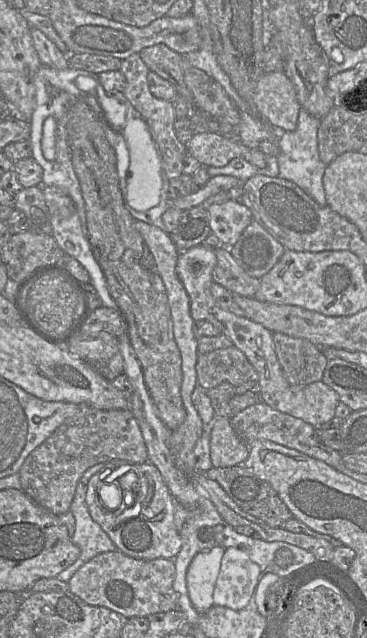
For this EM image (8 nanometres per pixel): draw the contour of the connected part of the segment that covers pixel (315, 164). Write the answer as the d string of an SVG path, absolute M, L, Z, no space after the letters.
M301 108L298 117L297 128L294 131L286 131L278 140L279 152L276 156L279 177L289 180L303 189L320 206L327 206L327 200L323 185L323 176L327 165L320 159L318 149L318 129L320 119L309 114Z

